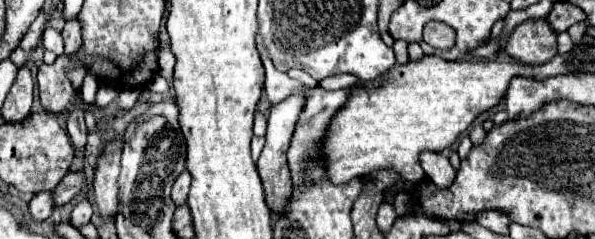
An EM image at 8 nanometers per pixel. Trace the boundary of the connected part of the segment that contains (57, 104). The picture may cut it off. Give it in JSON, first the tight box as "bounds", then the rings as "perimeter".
{"bounds":[38,56,76,114],"perimeter":[[[58,56],[54,64],[42,64],[38,70],[38,86],[40,86],[40,100],[44,110],[58,114],[60,110],[68,108],[74,102],[76,90],[66,78],[66,68],[70,66],[68,56]]]}

